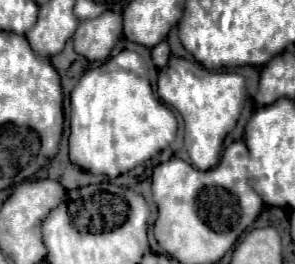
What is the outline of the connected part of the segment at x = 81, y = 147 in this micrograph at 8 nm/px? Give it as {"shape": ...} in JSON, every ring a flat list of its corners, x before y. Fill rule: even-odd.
{"shape":[[122,50,118,56,110,58,98,68,86,70,84,76,78,80,71,92,71,116,70,116,70,162,92,172,102,174,108,178,116,178,138,164,150,160,158,152,162,152,176,136,176,116,172,110,162,104,148,82,148,78,138,76,134,68,138,68,140,56,130,50]]}

